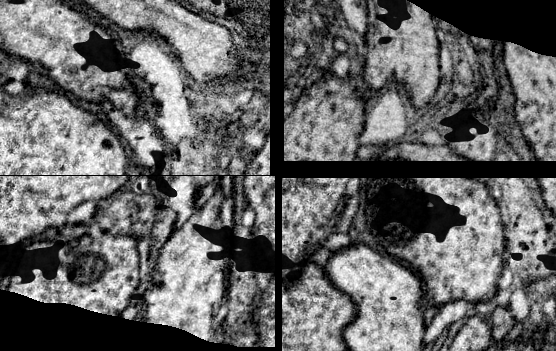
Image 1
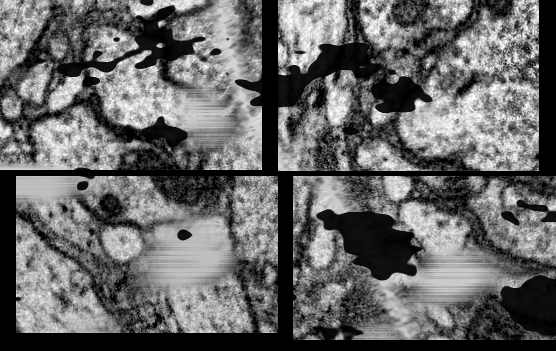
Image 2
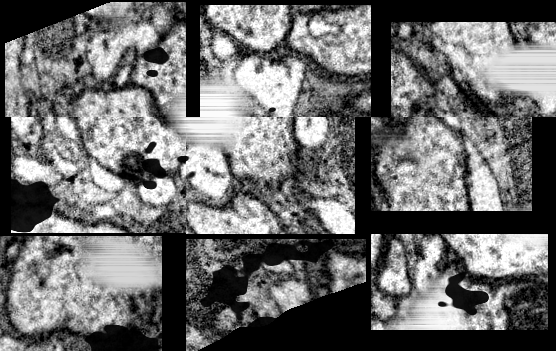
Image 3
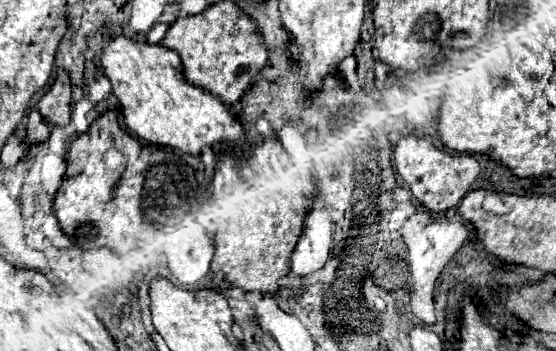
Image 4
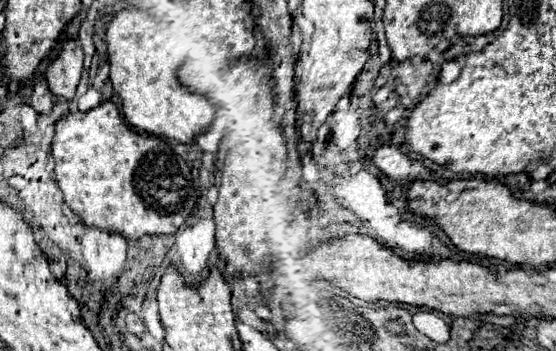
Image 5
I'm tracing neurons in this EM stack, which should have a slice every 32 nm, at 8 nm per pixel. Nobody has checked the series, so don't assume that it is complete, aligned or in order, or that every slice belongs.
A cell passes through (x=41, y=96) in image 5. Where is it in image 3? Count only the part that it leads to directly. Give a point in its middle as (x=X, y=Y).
(x=384, y=306)

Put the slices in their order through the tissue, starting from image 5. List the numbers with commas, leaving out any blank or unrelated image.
5, 1, 2, 3, 4

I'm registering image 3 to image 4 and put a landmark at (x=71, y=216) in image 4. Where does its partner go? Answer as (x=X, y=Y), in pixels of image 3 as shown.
(x=110, y=156)

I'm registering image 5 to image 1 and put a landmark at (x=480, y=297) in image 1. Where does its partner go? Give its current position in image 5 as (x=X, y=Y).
(x=67, y=120)

